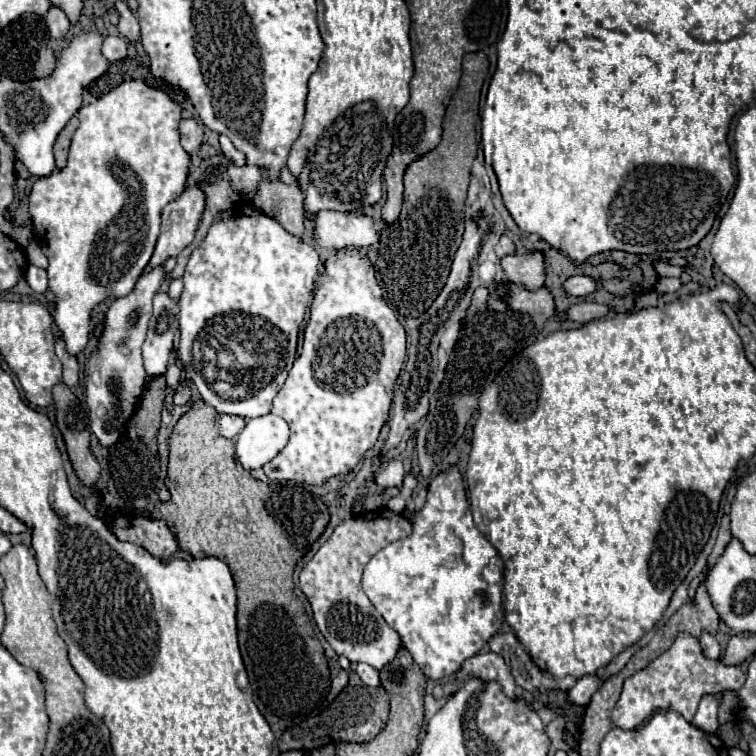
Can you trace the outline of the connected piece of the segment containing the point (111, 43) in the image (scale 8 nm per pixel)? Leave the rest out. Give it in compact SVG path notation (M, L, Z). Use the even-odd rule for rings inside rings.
M108 36L108 38L104 38L101 51L113 63L118 61L118 58L126 56L126 43L123 39Z

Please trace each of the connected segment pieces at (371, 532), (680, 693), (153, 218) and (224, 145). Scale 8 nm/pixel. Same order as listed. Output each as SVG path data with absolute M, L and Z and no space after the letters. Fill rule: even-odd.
M388 508L370 512L362 518L354 516L336 526L330 540L300 572L300 590L306 594L312 606L314 620L322 636L338 656L346 656L352 664L366 662L372 668L382 670L396 658L402 646L400 636L384 622L384 618L366 598L364 590L360 588L360 580L364 566L380 548L400 538L406 538L410 532L410 520Z
M680 632L674 644L662 656L650 662L644 670L624 680L622 696L612 710L612 722L622 730L634 730L656 710L676 710L690 722L698 710L702 696L720 694L724 690L740 690L744 686L744 680L746 676L740 666L724 666L720 660L706 658L698 638Z
M142 80L122 82L96 102L80 108L80 126L74 132L66 168L38 178L32 186L30 216L34 236L50 262L48 286L58 302L54 320L60 336L66 342L66 352L72 356L78 356L88 344L92 308L108 296L126 296L134 288L154 252L154 244L160 234L162 206L176 200L184 192L190 156L180 146L180 118L180 106L172 102L166 92L146 86ZM130 170L136 174L140 184L130 184ZM130 204L136 204L138 210L130 210Z
M224 134L220 136L220 148L222 148L222 154L224 154L230 162L234 162L236 166L242 166L242 164L246 162L246 156L244 156L240 150L236 150L234 144L232 144Z

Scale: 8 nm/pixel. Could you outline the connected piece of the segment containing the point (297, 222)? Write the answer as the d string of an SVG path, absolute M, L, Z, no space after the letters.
M264 178L258 184L258 190L254 194L254 206L268 214L270 218L276 218L288 232L304 238L304 220L306 212L302 206L302 190L298 184L286 186L280 180Z

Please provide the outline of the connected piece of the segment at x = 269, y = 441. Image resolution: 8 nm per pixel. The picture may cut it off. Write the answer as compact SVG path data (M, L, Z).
M266 414L266 416L260 416L260 418L248 420L246 428L238 434L236 456L238 456L240 464L244 466L244 470L258 470L266 462L270 462L286 444L288 444L288 424L280 416Z

